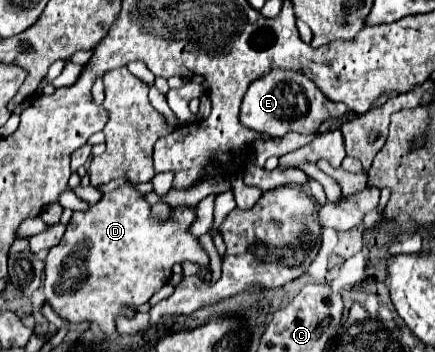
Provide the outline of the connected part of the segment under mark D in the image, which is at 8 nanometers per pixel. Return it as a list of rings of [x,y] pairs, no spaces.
[[[122,187],[112,193],[104,193],[100,203],[92,205],[86,213],[74,213],[62,241],[48,251],[46,257],[46,279],[44,293],[50,307],[68,323],[90,323],[98,327],[104,335],[116,331],[118,317],[134,317],[136,307],[148,303],[150,297],[168,283],[172,275],[172,265],[182,261],[192,261],[202,269],[210,271],[210,259],[206,251],[198,245],[198,237],[188,233],[188,225],[194,219],[194,209],[176,207],[172,221],[160,223],[150,215],[150,205],[142,199],[134,187]]]

